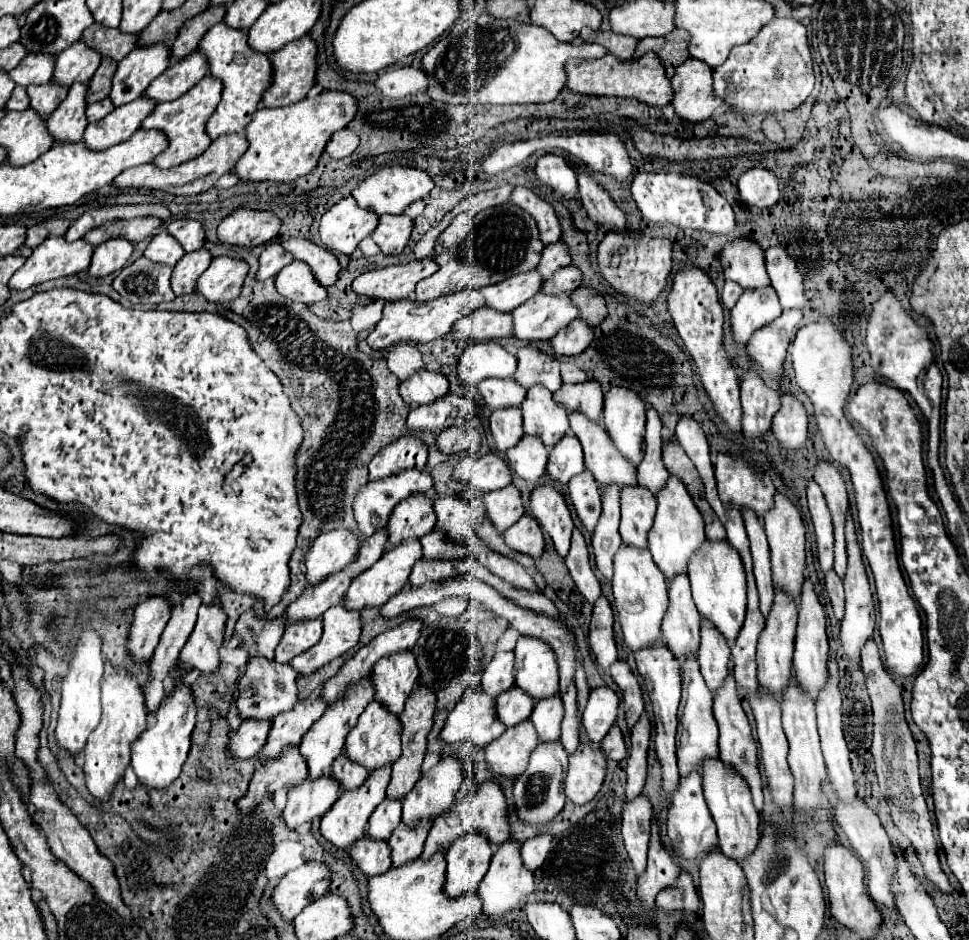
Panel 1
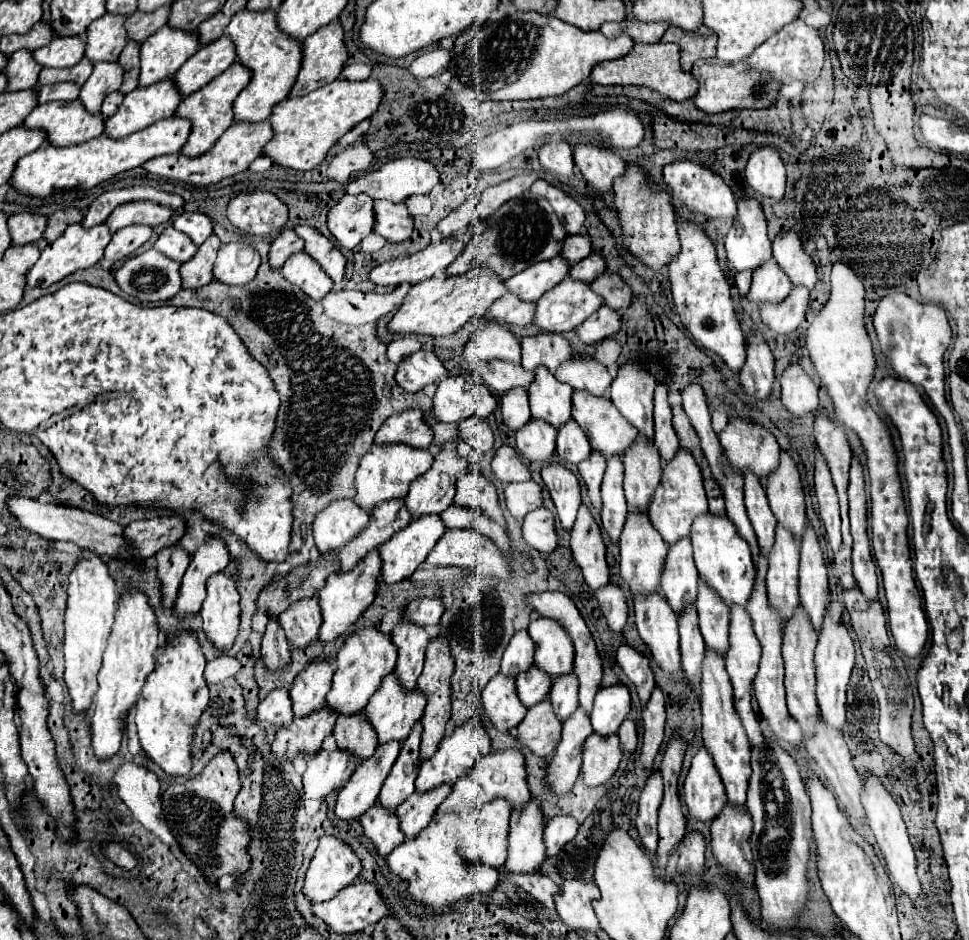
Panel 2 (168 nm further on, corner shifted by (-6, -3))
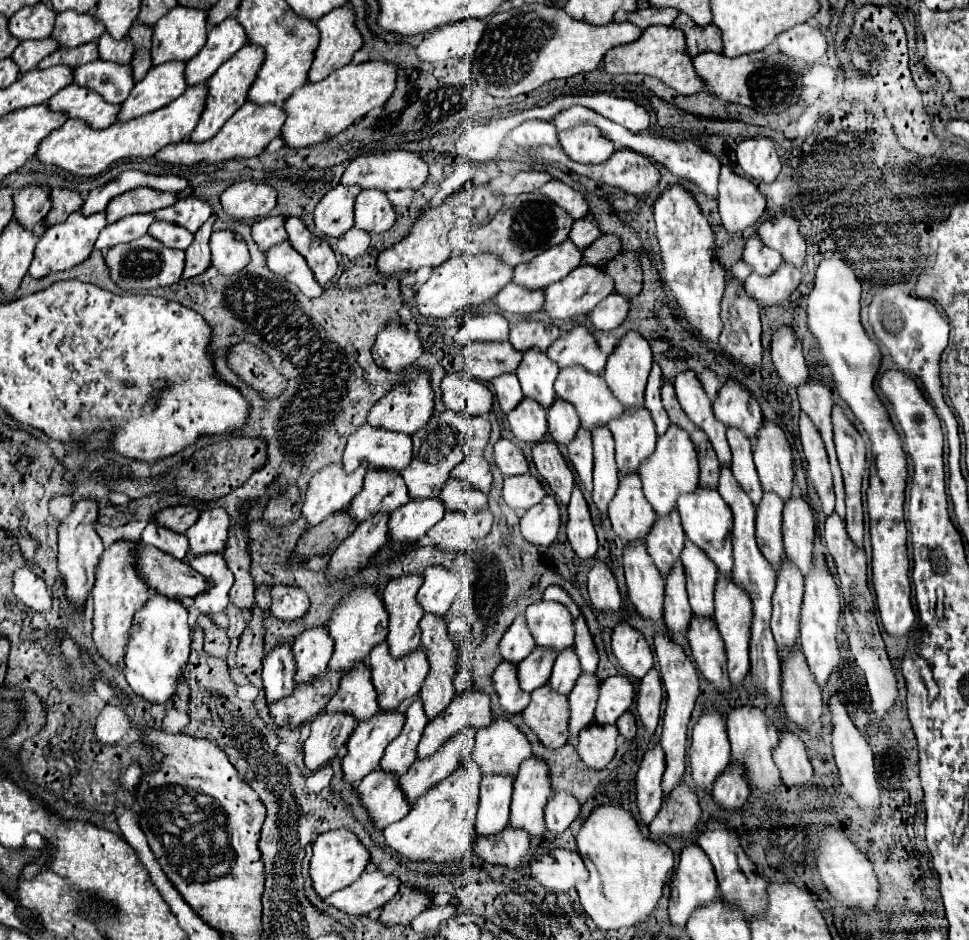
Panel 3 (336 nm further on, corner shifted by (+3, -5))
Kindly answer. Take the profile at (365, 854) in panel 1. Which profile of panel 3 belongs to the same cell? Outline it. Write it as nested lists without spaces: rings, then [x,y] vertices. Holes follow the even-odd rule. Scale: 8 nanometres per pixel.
[[[380,768],[362,780],[358,786],[358,798],[376,830],[384,830],[410,812],[410,806],[398,788],[398,780],[386,776]]]

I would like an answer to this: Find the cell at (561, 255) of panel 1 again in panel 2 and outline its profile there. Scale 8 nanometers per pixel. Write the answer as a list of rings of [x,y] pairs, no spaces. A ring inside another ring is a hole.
[[[573,234],[567,236],[567,240],[563,242],[563,252],[561,252],[567,262],[573,266],[579,260],[587,258],[587,254],[591,254],[591,236],[589,234]]]

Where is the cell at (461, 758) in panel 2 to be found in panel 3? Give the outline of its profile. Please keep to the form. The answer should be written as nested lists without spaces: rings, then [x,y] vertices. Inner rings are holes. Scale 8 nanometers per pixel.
[[[470,688],[468,692],[452,700],[440,716],[428,722],[422,734],[422,740],[418,744],[418,760],[424,760],[436,754],[462,728],[474,726],[476,730],[482,730],[482,728],[488,728],[490,722],[492,722],[490,698]]]

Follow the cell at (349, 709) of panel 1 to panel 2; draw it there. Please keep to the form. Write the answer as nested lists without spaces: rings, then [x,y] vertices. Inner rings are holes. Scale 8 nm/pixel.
[[[367,626],[353,634],[349,634],[337,652],[337,668],[333,674],[331,690],[327,692],[327,704],[335,708],[339,714],[361,712],[369,698],[379,688],[383,676],[387,676],[397,662],[395,644],[391,642],[391,632],[381,632],[379,626]]]

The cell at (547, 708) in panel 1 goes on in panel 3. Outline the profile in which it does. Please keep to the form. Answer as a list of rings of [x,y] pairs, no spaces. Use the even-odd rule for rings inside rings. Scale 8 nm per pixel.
[[[570,648],[570,652],[562,652],[562,656],[556,658],[548,684],[552,686],[554,692],[568,696],[580,674],[582,670],[578,668],[578,656],[574,656],[574,648]]]

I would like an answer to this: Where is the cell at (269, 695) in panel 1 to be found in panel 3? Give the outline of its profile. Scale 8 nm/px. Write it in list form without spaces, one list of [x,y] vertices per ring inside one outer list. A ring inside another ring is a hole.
[[[260,586],[256,590],[256,604],[258,608],[264,612],[264,616],[268,616],[268,610],[270,610],[270,588],[268,586]]]

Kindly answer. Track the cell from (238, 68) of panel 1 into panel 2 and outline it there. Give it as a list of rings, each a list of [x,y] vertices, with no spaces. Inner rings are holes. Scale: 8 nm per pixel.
[[[239,10],[231,24],[225,28],[225,34],[235,42],[239,62],[251,68],[253,76],[247,88],[237,96],[235,100],[235,120],[243,122],[261,122],[271,116],[271,110],[275,104],[285,100],[291,92],[291,86],[295,84],[295,78],[301,68],[301,50],[303,44],[297,38],[291,38],[279,30],[275,22],[273,10]]]

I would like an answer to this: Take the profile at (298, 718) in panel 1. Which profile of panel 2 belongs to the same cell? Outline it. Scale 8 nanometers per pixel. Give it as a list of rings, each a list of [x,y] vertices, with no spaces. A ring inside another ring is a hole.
[[[311,660],[297,676],[291,686],[291,700],[295,716],[307,716],[313,710],[327,704],[325,694],[331,688],[331,664],[329,660]]]

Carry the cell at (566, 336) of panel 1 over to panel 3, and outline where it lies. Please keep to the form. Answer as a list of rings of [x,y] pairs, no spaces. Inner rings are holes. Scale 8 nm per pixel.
[[[610,294],[606,296],[590,314],[590,324],[592,324],[592,330],[596,332],[610,332],[610,330],[616,330],[626,314],[628,314],[628,308],[630,308],[630,302],[618,294]]]

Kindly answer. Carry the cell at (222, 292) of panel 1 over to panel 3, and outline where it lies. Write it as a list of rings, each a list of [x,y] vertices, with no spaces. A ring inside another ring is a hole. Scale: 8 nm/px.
[[[228,230],[212,234],[210,252],[212,252],[212,266],[222,276],[232,276],[234,272],[240,272],[250,262],[246,242]]]

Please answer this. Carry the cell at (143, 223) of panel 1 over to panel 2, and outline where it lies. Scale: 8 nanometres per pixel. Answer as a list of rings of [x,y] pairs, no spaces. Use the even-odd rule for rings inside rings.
[[[127,202],[113,210],[113,214],[107,218],[107,226],[111,232],[117,232],[131,224],[159,226],[169,222],[173,214],[175,212],[169,206],[159,206],[155,202]]]

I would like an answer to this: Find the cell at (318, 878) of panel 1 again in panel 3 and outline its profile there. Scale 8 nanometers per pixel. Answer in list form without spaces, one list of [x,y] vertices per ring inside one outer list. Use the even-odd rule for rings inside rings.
[[[344,828],[320,834],[316,842],[312,844],[312,848],[314,848],[314,854],[310,860],[310,878],[312,878],[312,888],[316,890],[320,898],[326,898],[332,892],[342,890],[348,884],[356,882],[360,874],[364,872],[370,858],[368,850],[358,842],[358,838],[350,830],[344,830]]]

